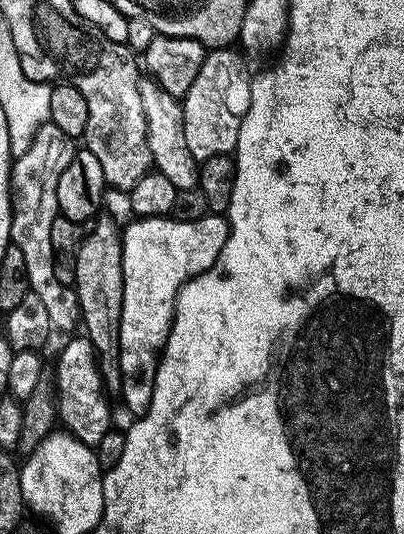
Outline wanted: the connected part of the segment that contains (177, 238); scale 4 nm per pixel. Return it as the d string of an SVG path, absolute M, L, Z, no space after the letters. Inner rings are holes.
M172 215L165 217L140 217L131 220L131 225L127 229L121 230L122 234L122 310L120 311L120 379L122 380L122 396L121 404L126 404L126 409L133 415L141 415L148 411L148 407L152 403L152 391L156 383L156 371L158 363L162 355L162 349L166 346L166 340L170 334L170 324L174 318L174 304L178 298L178 289L184 287L184 283L191 281L196 275L200 275L204 271L208 271L208 267L212 267L212 263L216 263L216 259L220 255L220 251L224 251L224 243L230 234L230 222L222 215L207 215L196 219L195 221L177 221Z

